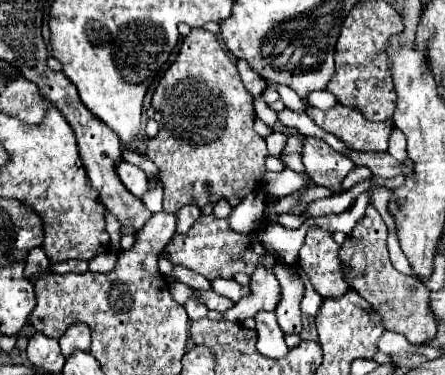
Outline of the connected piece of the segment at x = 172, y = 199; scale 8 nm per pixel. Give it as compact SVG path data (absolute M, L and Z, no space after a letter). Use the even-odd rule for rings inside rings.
M193 27L191 33L183 37L183 45L175 63L165 71L159 87L153 93L155 121L159 123L159 133L157 137L149 139L147 157L159 167L159 179L165 187L165 211L177 211L187 203L203 207L207 203L217 203L221 197L235 205L243 199L245 193L259 187L267 171L265 157L269 153L265 147L265 139L259 137L253 129L255 111L251 99L251 93L243 89L239 71L231 57L225 53L219 39L203 27Z

